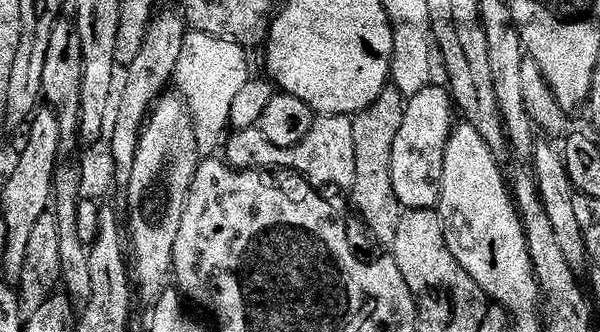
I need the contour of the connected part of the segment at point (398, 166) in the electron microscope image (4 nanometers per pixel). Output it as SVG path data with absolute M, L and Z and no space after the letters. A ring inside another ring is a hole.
M431 83L424 90L407 98L402 127L398 127L398 136L394 139L390 179L394 179L394 195L398 195L398 203L405 210L435 210L440 204L446 143L454 128L452 94L443 84L440 85Z

